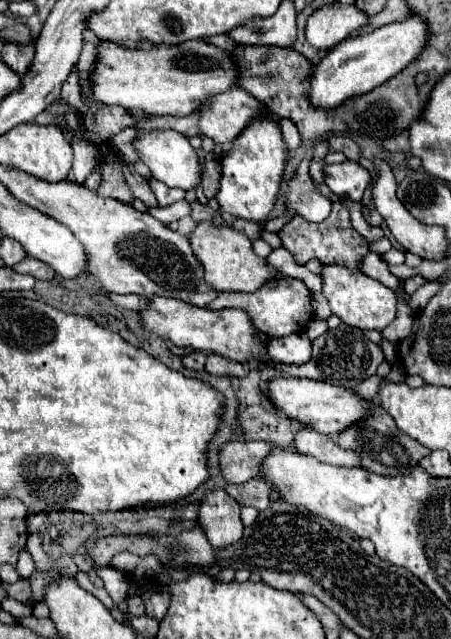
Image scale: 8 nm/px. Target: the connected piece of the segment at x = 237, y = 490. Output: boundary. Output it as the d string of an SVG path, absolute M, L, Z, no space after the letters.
M254 477L242 485L228 485L226 493L230 497L234 497L238 501L238 505L242 505L242 507L250 505L258 511L264 511L270 505L270 501L268 501L270 485L266 481L262 481L260 477Z

